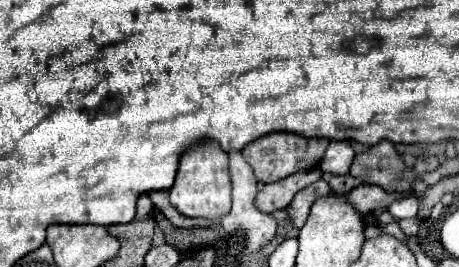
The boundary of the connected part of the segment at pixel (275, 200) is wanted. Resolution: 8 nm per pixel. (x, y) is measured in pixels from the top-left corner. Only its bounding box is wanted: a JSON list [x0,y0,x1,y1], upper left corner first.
[256,167,322,213]

